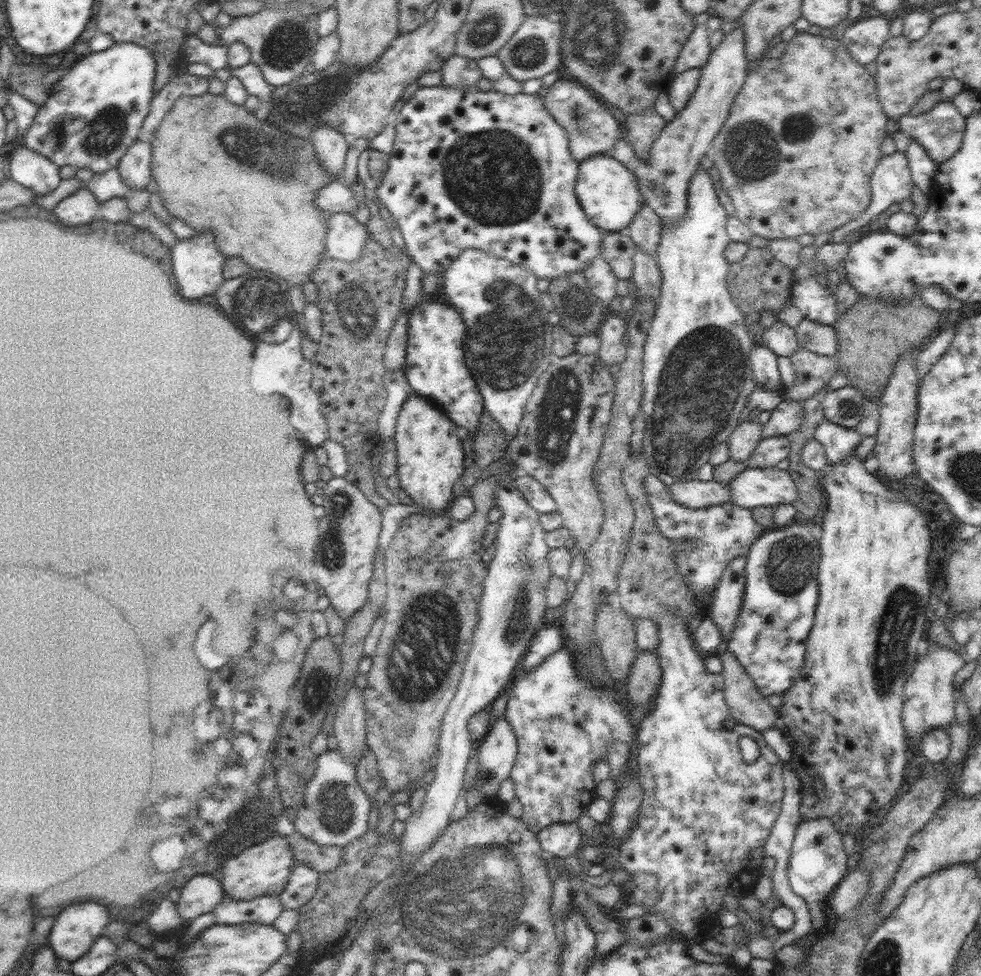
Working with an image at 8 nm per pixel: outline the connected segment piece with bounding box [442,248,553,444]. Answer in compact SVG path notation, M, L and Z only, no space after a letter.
M467 248L442 274L442 285L444 286L442 298L452 308L456 308L460 318L464 320L465 363L482 393L484 410L504 429L505 439L509 444L520 427L526 402L534 392L539 376L553 359L551 352L553 326L548 323L549 312L540 299L536 274L490 252L484 252L479 248Z

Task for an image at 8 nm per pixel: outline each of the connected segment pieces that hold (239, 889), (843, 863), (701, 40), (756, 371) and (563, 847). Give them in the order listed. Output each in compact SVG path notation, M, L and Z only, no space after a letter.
M289 836L268 837L264 842L244 849L240 854L223 862L222 887L225 896L236 900L254 900L264 895L279 895L288 884L290 869L294 866L293 848Z
M824 818L802 820L794 836L787 875L794 894L804 898L808 904L812 931L828 929L827 900L850 871L842 838L832 820Z
M698 24L694 27L673 64L673 77L690 68L701 68L708 62L712 52L709 43L709 32L710 30L706 24Z
M755 340L749 357L750 366L759 386L765 386L769 390L779 390L784 388L780 371L778 371L778 356Z
M577 822L553 823L537 834L539 845L553 856L567 859L580 852L582 832Z

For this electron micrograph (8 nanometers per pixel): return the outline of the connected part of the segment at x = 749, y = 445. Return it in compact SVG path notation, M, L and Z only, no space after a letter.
M757 420L744 421L728 437L729 453L735 461L746 461L762 439L762 425Z

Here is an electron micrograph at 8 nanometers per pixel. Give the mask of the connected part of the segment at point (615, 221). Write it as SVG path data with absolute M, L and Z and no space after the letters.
M595 154L579 163L575 193L586 216L601 229L626 231L645 199L631 166L624 166L609 154Z

